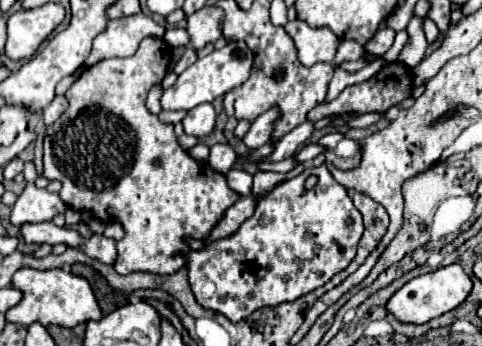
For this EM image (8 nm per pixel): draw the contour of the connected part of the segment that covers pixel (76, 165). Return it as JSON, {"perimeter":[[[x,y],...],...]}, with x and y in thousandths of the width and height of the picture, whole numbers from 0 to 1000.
{"perimeter":[[[299,110],[278,162],[224,168],[178,197],[141,254],[141,289],[116,277],[91,318],[91,358],[108,358],[91,393],[91,509],[129,526],[120,561],[149,607],[183,613],[216,647],[253,647],[257,688],[241,705],[245,746],[237,757],[245,792],[270,792],[282,780],[315,792],[369,786],[386,769],[386,728],[394,728],[386,688],[427,688],[444,665],[444,647],[461,636],[469,601],[477,601],[498,566],[473,538],[465,503],[448,497],[427,468],[402,462],[373,428],[357,358],[332,353],[328,335],[303,312],[307,260],[344,220],[353,145],[357,139],[336,110]]]}

